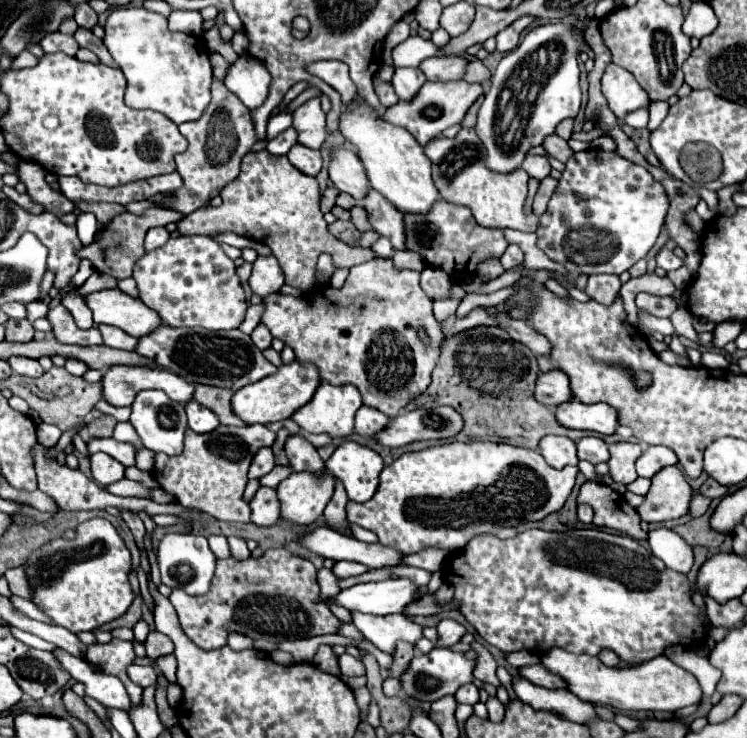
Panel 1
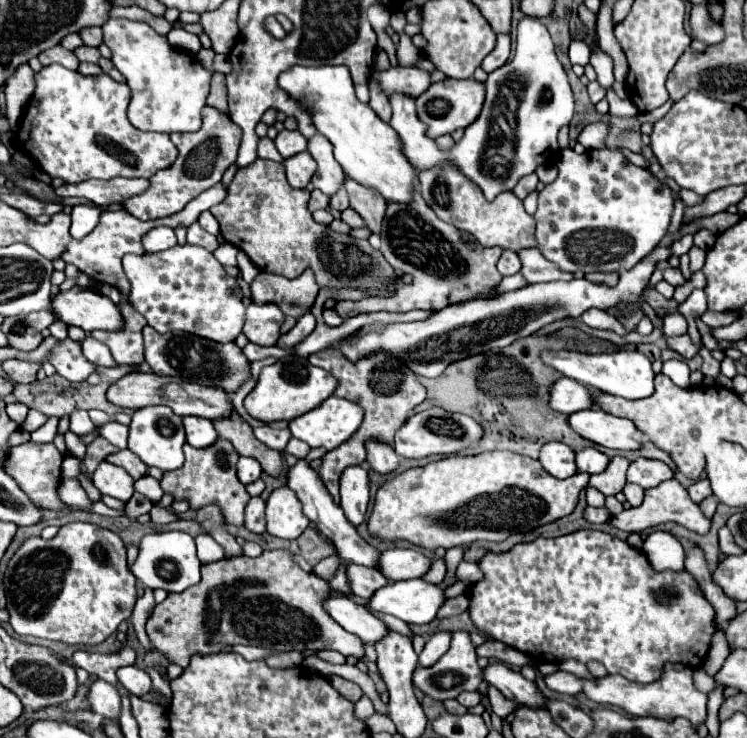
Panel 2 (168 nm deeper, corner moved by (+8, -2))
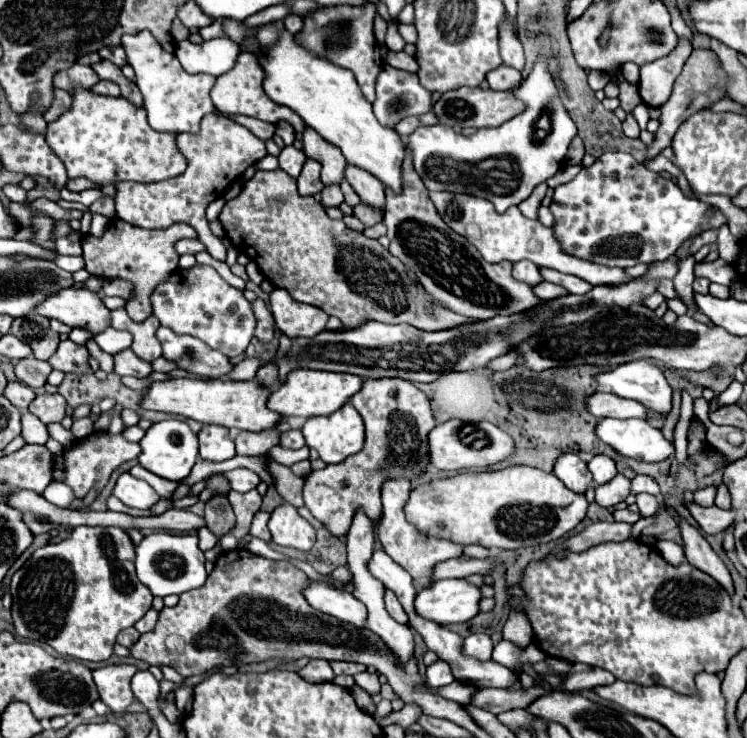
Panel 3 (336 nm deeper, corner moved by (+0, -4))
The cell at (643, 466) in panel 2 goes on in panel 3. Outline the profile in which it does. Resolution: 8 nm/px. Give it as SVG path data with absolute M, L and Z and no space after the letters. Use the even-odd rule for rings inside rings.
M636 475L632 479L632 493L638 495L638 493L650 493L654 497L660 497L660 489L658 489L658 483L648 477L648 475Z

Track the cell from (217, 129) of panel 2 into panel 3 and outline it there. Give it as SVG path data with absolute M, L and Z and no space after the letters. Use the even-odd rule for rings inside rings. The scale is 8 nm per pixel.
M208 113L200 123L198 133L180 133L176 135L178 151L186 157L186 171L178 177L164 179L158 183L114 183L116 187L116 215L136 227L142 229L166 229L172 223L188 223L196 229L198 239L206 245L208 253L216 261L226 261L226 247L218 237L214 237L208 229L208 219L204 215L206 207L224 195L232 183L236 183L242 173L266 157L264 141L252 135L246 127L236 121L220 115Z

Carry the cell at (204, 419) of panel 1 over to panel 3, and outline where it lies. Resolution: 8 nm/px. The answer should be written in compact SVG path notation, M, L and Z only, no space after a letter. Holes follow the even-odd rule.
M204 425L198 433L198 443L204 461L226 461L236 455L230 431L220 425Z

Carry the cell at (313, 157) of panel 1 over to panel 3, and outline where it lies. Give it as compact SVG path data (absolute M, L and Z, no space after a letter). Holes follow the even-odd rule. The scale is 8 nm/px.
M306 159L304 169L298 177L298 191L300 195L316 195L324 189L324 183L320 181L320 163L314 159Z

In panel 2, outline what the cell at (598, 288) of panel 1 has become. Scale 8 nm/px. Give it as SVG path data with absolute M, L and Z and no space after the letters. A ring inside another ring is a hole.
M592 272L592 273L587 273L584 276L584 278L592 283L604 284L612 287L617 284L619 275L617 272L610 272L610 273Z

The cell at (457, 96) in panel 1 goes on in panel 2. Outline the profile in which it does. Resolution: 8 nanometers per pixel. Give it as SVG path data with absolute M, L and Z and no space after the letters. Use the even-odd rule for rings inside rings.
M444 79L438 83L432 83L418 99L416 99L416 111L420 121L428 125L428 137L436 139L444 133L452 133L456 129L468 127L480 113L484 103L484 85L476 79Z

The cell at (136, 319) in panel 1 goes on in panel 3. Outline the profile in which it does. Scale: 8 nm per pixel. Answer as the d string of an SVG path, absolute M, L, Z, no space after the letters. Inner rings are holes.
M68 287L46 297L34 313L48 319L58 319L70 327L84 327L94 335L108 327L110 311L104 307L102 299L84 287Z

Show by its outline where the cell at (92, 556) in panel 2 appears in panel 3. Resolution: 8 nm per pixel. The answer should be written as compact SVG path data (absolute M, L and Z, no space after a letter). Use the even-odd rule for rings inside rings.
M74 527L72 535L60 543L48 543L36 549L26 565L14 573L10 593L14 601L12 619L20 637L44 641L58 655L82 661L110 659L116 635L126 627L134 627L152 607L152 593L134 573L134 543L120 527Z

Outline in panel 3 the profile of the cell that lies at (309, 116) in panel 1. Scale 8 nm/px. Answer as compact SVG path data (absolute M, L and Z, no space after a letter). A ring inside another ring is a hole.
M284 147L282 153L278 155L278 163L280 163L280 169L286 171L290 177L298 177L300 171L302 171L302 165L306 161L306 155L302 151L298 151L296 147Z

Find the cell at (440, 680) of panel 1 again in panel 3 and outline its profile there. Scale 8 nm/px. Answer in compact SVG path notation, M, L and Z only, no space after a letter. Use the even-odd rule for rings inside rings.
M474 633L464 639L464 653L480 661L488 661L492 657L492 649L494 649L494 643L486 633Z

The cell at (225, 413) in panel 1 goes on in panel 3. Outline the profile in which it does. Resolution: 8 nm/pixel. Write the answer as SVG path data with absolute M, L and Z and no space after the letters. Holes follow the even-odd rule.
M268 459L268 467L276 477L276 491L280 493L280 497L286 503L294 505L294 507L302 507L304 505L304 499L302 499L302 483L304 483L304 479L296 477L290 467L278 465L272 459Z

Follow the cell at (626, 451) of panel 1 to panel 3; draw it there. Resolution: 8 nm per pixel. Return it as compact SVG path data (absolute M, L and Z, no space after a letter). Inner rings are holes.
M616 475L610 483L596 487L596 503L600 507L614 507L630 495L630 479L624 475Z

